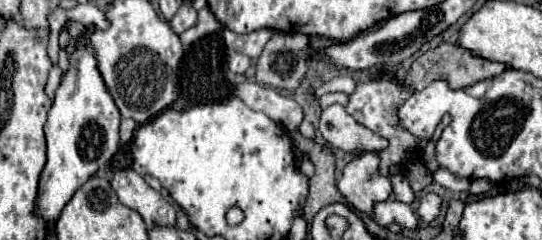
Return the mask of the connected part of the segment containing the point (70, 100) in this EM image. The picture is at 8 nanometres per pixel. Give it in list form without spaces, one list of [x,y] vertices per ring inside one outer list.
[[[86,26],[84,42],[70,54],[68,72],[56,90],[48,122],[44,126],[48,142],[48,162],[40,176],[38,188],[38,214],[46,222],[58,220],[62,208],[68,204],[72,194],[118,150],[120,144],[120,110],[116,108],[112,94],[108,92],[100,70],[96,68],[96,56],[86,48],[88,36],[94,26]]]

